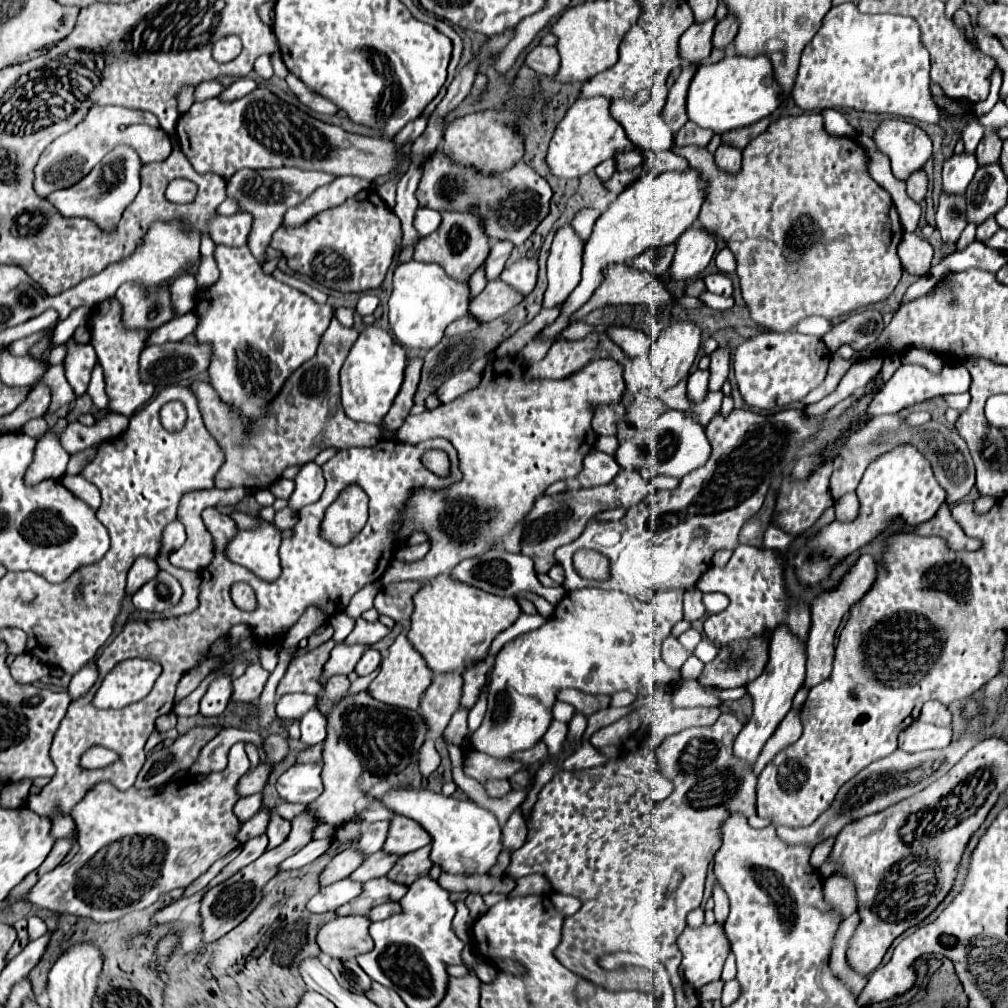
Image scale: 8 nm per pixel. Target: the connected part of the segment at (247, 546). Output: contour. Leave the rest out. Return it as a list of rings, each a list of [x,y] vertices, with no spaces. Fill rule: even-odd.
[[[262,521],[258,529],[240,531],[226,553],[234,563],[250,569],[264,581],[274,581],[282,573],[278,557],[280,541],[280,531],[272,523]]]

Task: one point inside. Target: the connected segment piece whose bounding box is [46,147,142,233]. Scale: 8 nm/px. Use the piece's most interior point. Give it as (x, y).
(102, 196)

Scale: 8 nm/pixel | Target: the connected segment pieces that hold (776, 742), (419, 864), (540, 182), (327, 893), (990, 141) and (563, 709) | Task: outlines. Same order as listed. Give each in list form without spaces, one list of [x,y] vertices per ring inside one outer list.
[[[790,711],[782,723],[778,725],[778,729],[772,733],[772,737],[766,741],[766,747],[762,749],[758,761],[754,763],[754,775],[758,777],[762,773],[762,769],[774,759],[776,753],[780,753],[786,745],[792,745],[802,733],[802,723],[800,723],[800,713],[798,711]]]
[[[430,845],[402,855],[398,859],[398,865],[394,865],[394,869],[390,869],[390,875],[386,877],[390,877],[390,881],[400,881],[402,885],[410,885],[414,879],[428,875],[428,869],[432,867],[428,855],[430,855]]]
[[[442,151],[434,153],[430,161],[424,163],[424,175],[420,179],[416,197],[420,207],[428,209],[456,209],[456,211],[466,211],[470,205],[480,205],[480,211],[484,215],[484,225],[486,225],[486,235],[490,239],[508,239],[514,245],[522,245],[534,229],[540,225],[540,221],[550,213],[550,199],[552,199],[552,189],[544,177],[540,177],[530,165],[524,161],[516,163],[510,171],[504,171],[502,175],[496,177],[484,177],[474,169],[458,167],[450,163],[446,157],[442,157]]]
[[[342,879],[336,881],[334,885],[322,887],[308,903],[306,909],[310,913],[326,913],[326,911],[334,911],[336,907],[348,903],[350,899],[354,899],[358,893],[362,891],[362,883],[350,881],[350,879]]]
[[[986,133],[984,139],[980,141],[978,149],[976,149],[976,159],[978,165],[990,165],[996,163],[1000,159],[1000,149],[1002,149],[1002,141],[998,139],[996,133]]]
[[[556,701],[556,703],[554,703],[552,713],[554,713],[554,717],[556,717],[556,719],[560,719],[560,721],[566,721],[566,723],[568,723],[568,721],[572,719],[574,709],[572,709],[572,705],[566,705],[564,701]]]

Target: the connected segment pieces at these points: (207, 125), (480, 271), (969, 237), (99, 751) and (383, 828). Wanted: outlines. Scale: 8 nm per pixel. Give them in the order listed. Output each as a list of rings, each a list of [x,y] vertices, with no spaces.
[[[256,87],[250,95],[236,99],[232,103],[218,103],[218,99],[206,99],[202,103],[194,103],[190,111],[180,115],[176,137],[182,153],[188,157],[196,173],[216,173],[224,179],[232,177],[236,171],[248,169],[270,169],[270,167],[298,167],[324,171],[334,177],[338,175],[354,175],[366,181],[374,181],[378,175],[386,175],[400,165],[400,153],[392,141],[382,141],[376,137],[364,137],[356,133],[348,133],[342,127],[322,123],[310,117],[298,107],[278,99],[266,87]]]
[[[484,263],[474,272],[469,279],[470,283],[470,301],[480,294],[486,287],[488,281],[485,277],[485,265]]]
[[[970,223],[970,225],[966,225],[966,229],[962,231],[962,235],[960,235],[960,239],[956,241],[956,249],[966,249],[972,241],[974,241],[974,233],[976,233],[976,227]]]
[[[94,745],[82,755],[80,766],[85,769],[98,769],[111,765],[117,759],[118,755],[114,751]]]
[[[388,821],[364,825],[364,831],[362,831],[360,839],[356,841],[354,849],[358,849],[360,853],[366,853],[366,855],[380,851],[386,841],[386,831],[388,831]]]

